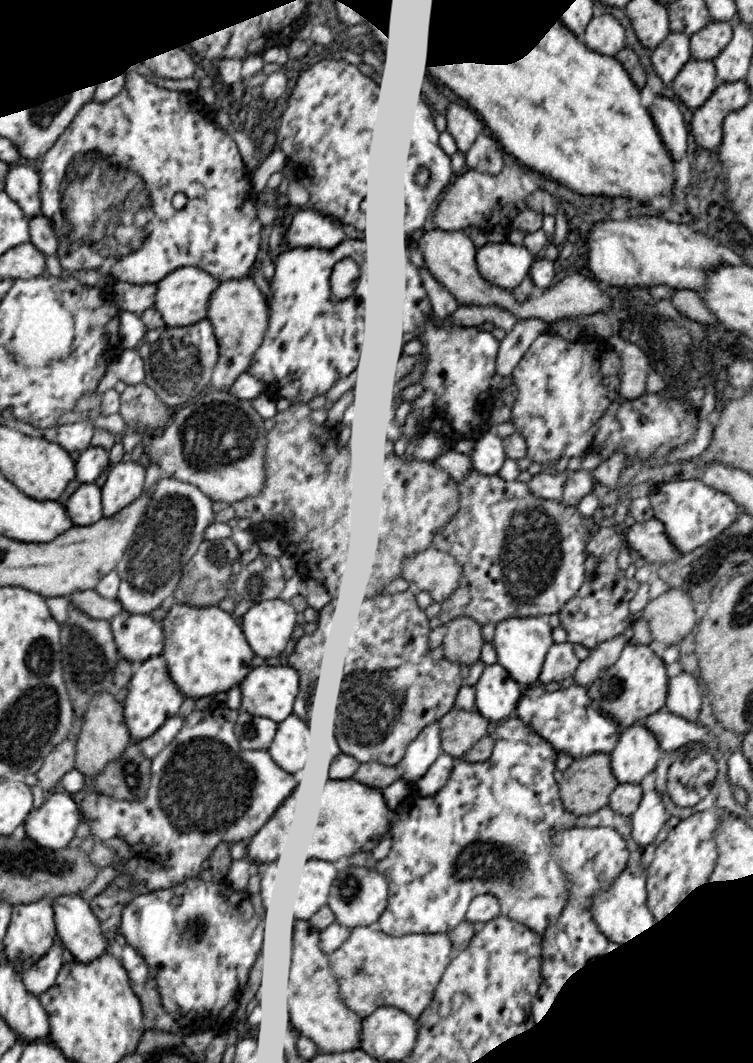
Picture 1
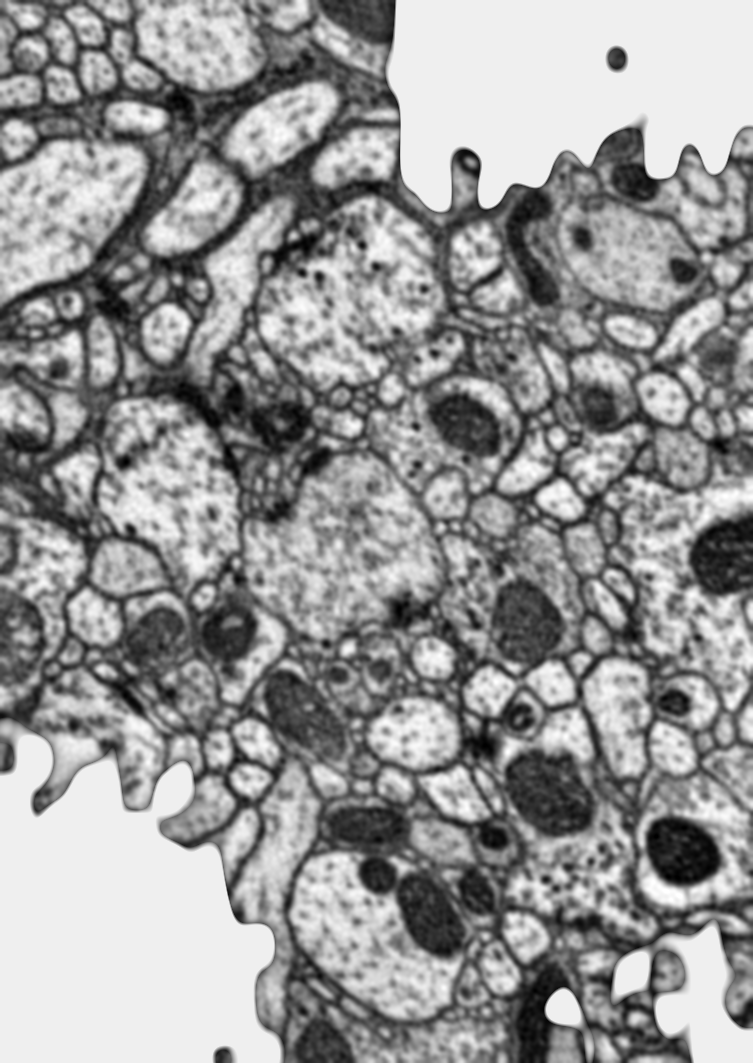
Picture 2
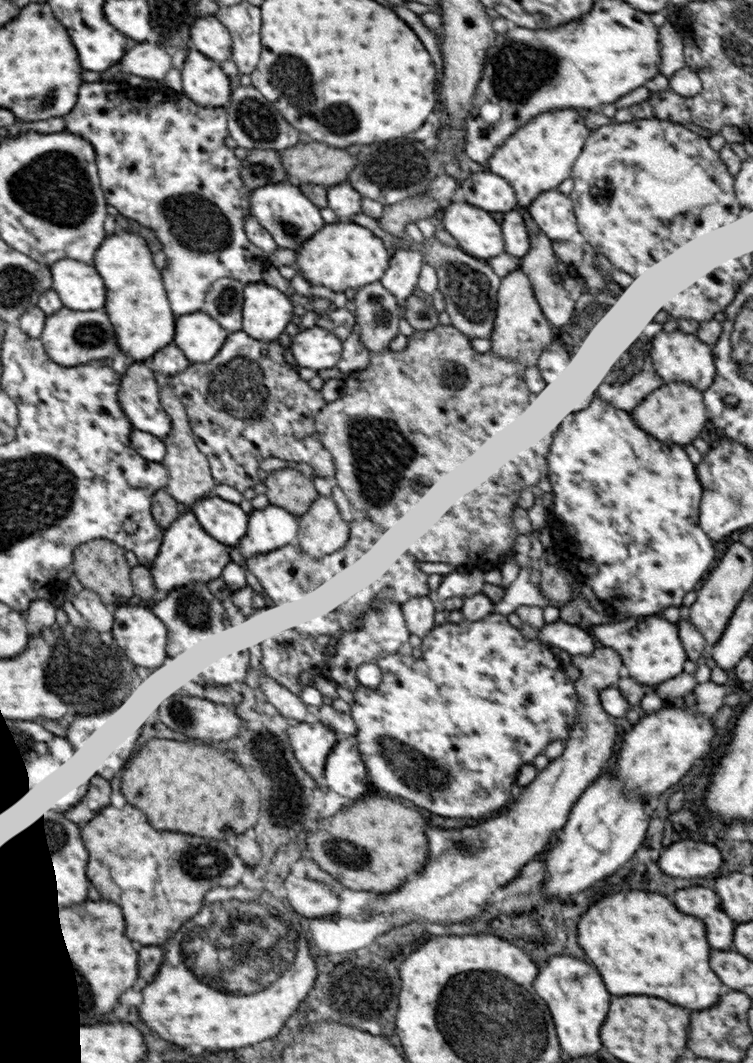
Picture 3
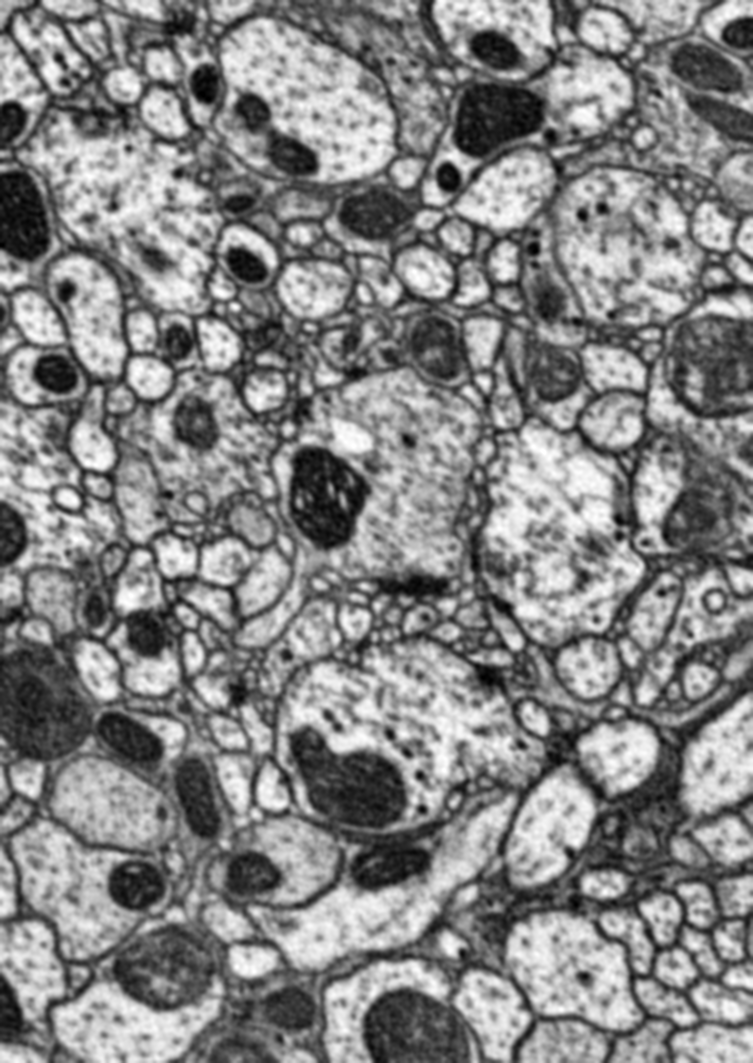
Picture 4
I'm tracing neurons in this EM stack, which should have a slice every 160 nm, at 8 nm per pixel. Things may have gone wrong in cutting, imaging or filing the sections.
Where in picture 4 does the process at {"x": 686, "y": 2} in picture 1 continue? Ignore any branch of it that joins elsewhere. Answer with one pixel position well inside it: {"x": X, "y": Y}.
{"x": 728, "y": 938}

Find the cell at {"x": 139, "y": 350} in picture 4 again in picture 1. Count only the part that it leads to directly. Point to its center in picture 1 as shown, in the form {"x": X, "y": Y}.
{"x": 207, "y": 790}

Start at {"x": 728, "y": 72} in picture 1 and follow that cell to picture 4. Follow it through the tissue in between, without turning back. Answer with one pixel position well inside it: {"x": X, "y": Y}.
{"x": 676, "y": 968}

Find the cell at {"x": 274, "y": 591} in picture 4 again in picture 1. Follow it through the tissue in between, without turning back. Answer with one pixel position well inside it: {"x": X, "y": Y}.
{"x": 433, "y": 570}

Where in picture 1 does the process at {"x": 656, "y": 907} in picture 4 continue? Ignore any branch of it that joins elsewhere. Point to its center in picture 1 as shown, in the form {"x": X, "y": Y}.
{"x": 696, "y": 81}

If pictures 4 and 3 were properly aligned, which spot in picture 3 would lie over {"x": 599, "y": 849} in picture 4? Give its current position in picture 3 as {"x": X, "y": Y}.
{"x": 667, "y": 822}

